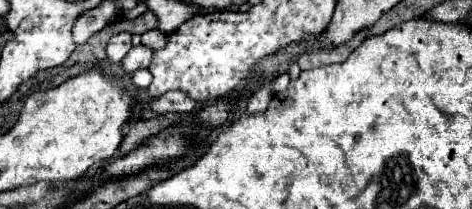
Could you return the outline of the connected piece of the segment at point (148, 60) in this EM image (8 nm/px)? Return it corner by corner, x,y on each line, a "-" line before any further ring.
134,46
130,52
128,52
128,56
124,56
124,60
122,60
122,64
120,64
120,68
122,68
122,72
126,72
126,74
132,74
134,70
138,70
138,68
148,68
150,64
152,64
152,54
154,54
154,50
152,48
148,48
148,46

